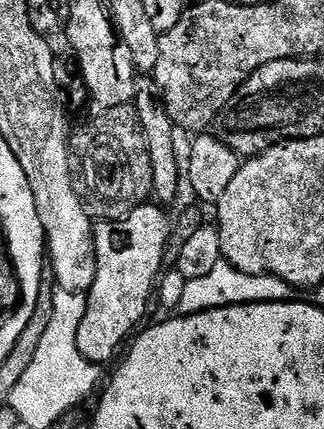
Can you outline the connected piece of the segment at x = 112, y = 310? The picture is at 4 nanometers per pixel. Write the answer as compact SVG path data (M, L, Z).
M145 205L134 209L125 219L95 224L98 273L94 285L86 292L86 315L77 337L82 357L92 363L105 365L110 362L116 350L120 346L123 348L129 336L141 326L140 318L150 310L148 298L153 292L154 277L160 274L170 228L170 219L163 214L167 215L159 206Z

